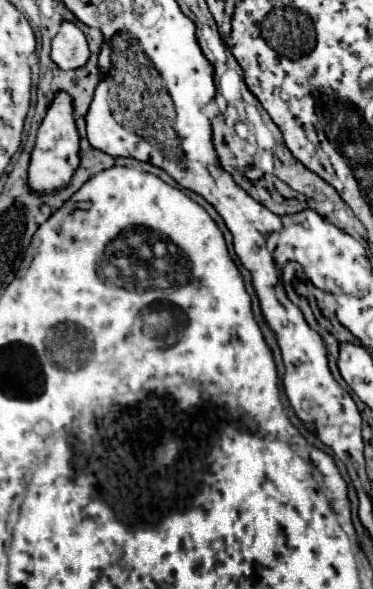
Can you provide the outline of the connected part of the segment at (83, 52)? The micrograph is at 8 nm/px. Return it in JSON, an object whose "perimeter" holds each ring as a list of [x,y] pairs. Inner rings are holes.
{"perimeter":[[[63,23],[51,41],[51,59],[59,69],[79,69],[89,61],[89,47],[83,31],[73,23]]]}

